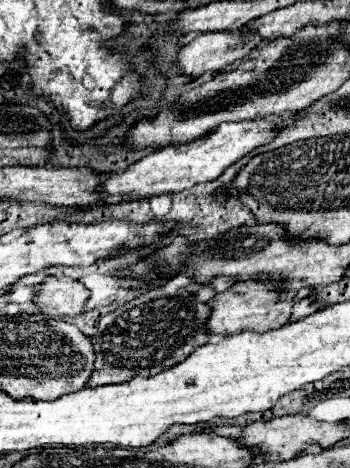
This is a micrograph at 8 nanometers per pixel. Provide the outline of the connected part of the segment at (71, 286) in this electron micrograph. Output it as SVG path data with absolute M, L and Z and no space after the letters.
M47 276L35 294L35 306L49 316L75 316L83 312L89 290L69 276Z

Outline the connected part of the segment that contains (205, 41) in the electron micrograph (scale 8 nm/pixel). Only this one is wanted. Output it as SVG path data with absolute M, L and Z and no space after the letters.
M239 32L199 34L195 40L179 48L175 64L183 76L199 78L205 72L221 70L223 66L245 58L259 42L259 36L241 36Z

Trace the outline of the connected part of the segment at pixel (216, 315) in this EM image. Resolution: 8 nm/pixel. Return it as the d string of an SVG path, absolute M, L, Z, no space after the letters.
M245 280L245 282L235 282L229 290L215 294L209 300L211 314L207 318L205 330L207 334L221 334L221 336L231 336L231 334L241 334L245 330L253 332L267 332L273 328L281 328L287 324L289 314L291 314L291 302L289 300L279 300L279 292L271 282L261 282L261 280Z

